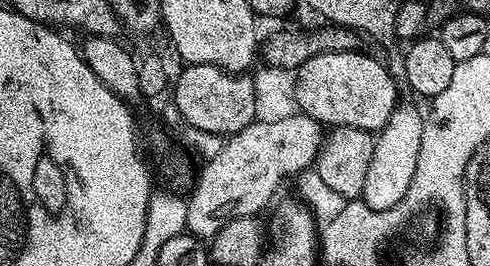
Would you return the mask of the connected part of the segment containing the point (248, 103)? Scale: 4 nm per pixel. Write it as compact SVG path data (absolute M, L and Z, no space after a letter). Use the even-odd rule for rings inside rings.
M190 63L182 68L182 71L175 75L171 83L171 95L173 91L171 105L181 115L182 124L212 135L228 137L239 133L241 129L246 129L247 125L251 125L259 119L257 87L253 84L252 74L220 71L215 65L199 65L198 63Z

